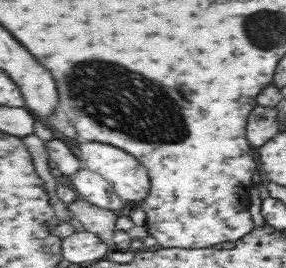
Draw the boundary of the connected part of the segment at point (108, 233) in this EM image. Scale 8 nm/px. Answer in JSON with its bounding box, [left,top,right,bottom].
[69,197,120,250]

